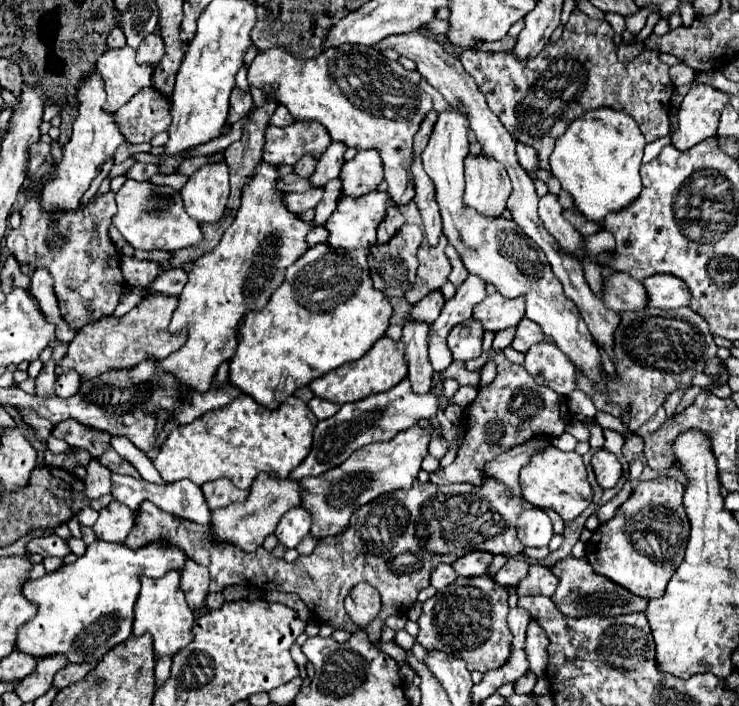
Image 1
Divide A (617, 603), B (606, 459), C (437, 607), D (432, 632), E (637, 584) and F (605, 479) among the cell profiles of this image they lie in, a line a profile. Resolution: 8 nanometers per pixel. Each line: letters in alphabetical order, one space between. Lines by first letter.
A
B F
C D
E

